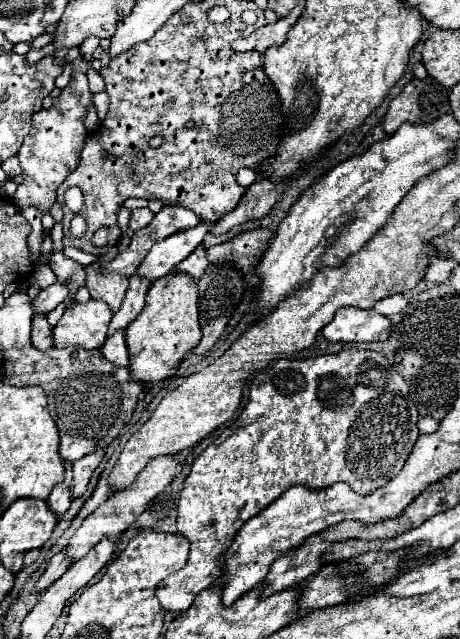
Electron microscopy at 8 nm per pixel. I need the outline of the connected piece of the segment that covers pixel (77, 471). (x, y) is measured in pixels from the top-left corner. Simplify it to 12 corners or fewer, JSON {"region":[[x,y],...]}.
{"region":[[100,448],[72,464],[72,498],[86,492],[94,470],[104,458]]}

